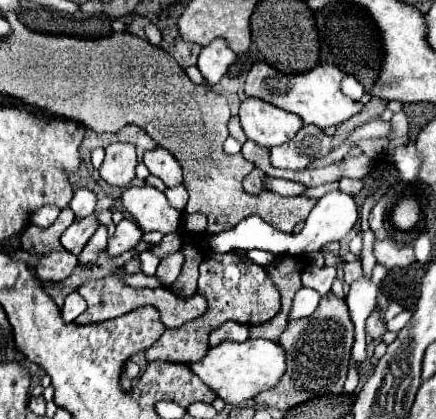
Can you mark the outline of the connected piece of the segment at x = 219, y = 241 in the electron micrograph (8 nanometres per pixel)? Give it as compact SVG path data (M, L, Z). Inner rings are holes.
M340 190L336 192L328 192L326 196L322 196L316 206L312 208L310 216L304 222L304 228L300 234L288 234L276 228L272 228L270 224L266 224L264 220L260 220L258 216L250 216L246 220L240 222L240 226L234 226L232 230L224 232L224 236L210 236L204 244L208 248L208 252L230 252L230 250L252 250L252 248L260 248L260 250L268 250L274 254L312 254L318 252L324 244L328 242L338 242L342 240L356 224L358 220L358 208L356 202L350 194L344 194Z

